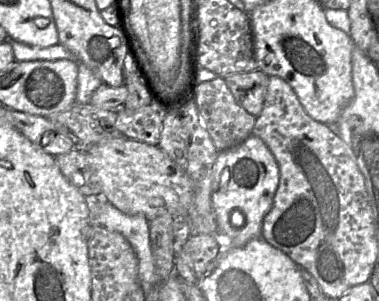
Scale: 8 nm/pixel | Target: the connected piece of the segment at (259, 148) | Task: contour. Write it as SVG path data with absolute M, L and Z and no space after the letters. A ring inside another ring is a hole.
M254 134L237 146L219 152L213 166L212 205L217 234L229 237L232 247L243 247L252 239L261 238L263 219L273 205L279 177L275 157L263 140ZM231 216L237 227L232 226Z

